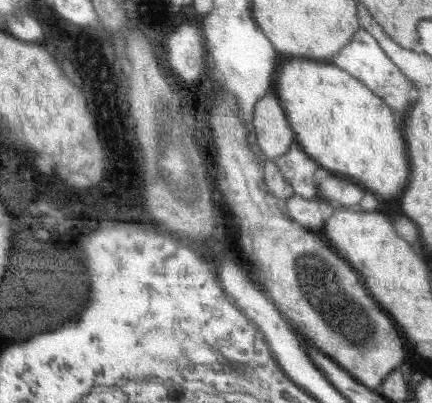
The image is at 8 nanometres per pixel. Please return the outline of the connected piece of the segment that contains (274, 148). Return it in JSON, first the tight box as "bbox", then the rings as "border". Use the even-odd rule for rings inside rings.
{"bbox":[253,95,296,161],"border":[[[267,95],[259,100],[255,106],[253,123],[258,146],[270,161],[285,154],[296,142],[296,134],[275,96]]]}

